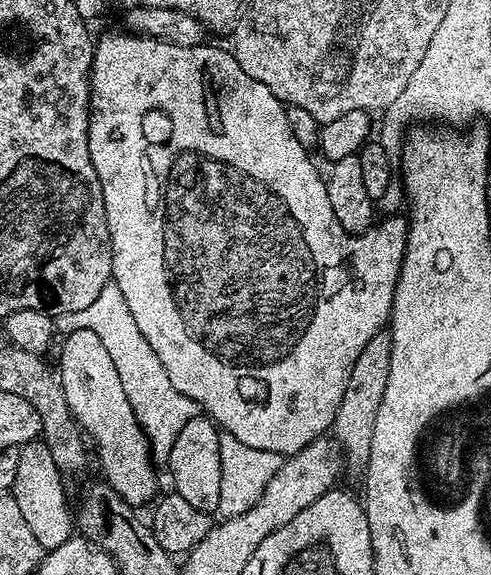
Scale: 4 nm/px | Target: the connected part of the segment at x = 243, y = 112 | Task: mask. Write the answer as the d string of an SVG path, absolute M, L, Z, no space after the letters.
M119 33L108 34L101 42L99 39L95 43L90 75L92 95L88 101L88 147L90 148L90 160L94 164L94 172L98 172L98 180L102 184L104 211L112 241L112 281L116 283L116 287L120 289L126 300L126 305L130 307L130 316L134 316L135 322L138 323L138 332L142 332L146 344L154 348L154 356L158 356L162 368L166 368L166 376L170 376L170 384L174 384L174 388L178 388L182 396L193 398L200 405L201 411L211 418L223 433L242 440L242 444L248 445L249 448L262 448L281 456L296 454L302 448L306 448L306 444L310 444L316 438L325 437L331 431L332 421L336 419L338 412L338 404L342 404L342 392L346 392L346 380L350 380L350 368L354 368L354 360L358 360L370 336L381 333L383 326L380 325L383 322L385 325L389 321L392 313L392 297L396 291L398 272L408 239L408 219L404 216L384 216L361 235L347 234L342 224L338 224L338 216L334 216L334 208L330 208L330 196L326 196L326 181L321 171L320 174L316 171L315 164L308 159L309 151L302 144L298 144L290 128L288 111L284 103L277 100L274 92L266 88L266 84L258 84L254 76L246 76L246 72L242 72L238 60L231 52L227 49L219 50L218 47L211 46L211 44L178 48L174 44L166 44L153 38L143 38L141 34Z

